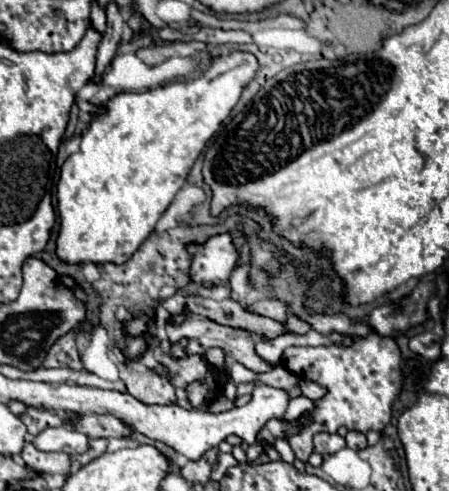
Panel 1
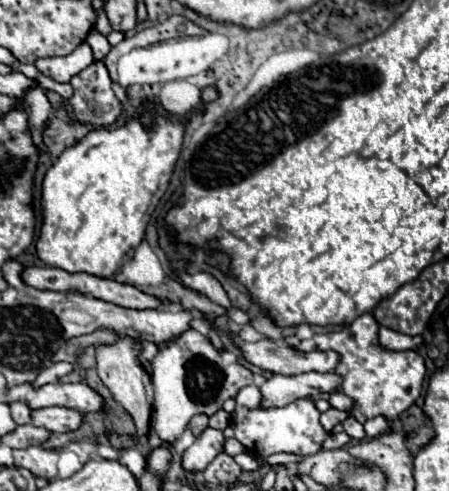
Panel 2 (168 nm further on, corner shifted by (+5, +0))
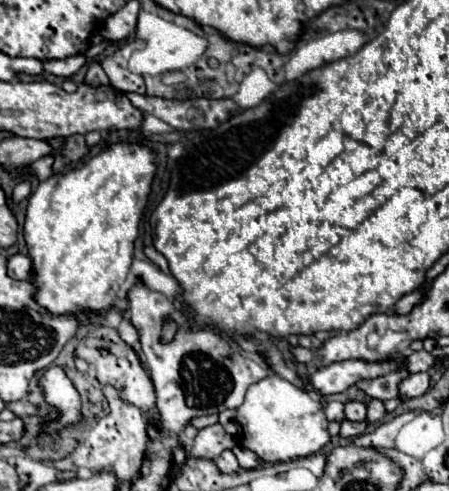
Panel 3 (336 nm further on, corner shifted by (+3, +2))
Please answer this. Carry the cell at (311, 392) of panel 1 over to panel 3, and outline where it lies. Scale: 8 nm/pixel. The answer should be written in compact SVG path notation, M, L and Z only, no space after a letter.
M370 399L370 401L366 401L366 405L368 405L368 417L366 417L368 419L368 425L378 423L386 415L384 405L378 399Z

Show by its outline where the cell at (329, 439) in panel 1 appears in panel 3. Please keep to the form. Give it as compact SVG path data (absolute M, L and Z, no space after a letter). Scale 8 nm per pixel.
M344 419L344 421L342 421L342 429L340 429L340 437L342 437L342 439L354 439L354 437L362 435L362 433L366 431L366 427L368 427L366 421L354 423L354 421Z

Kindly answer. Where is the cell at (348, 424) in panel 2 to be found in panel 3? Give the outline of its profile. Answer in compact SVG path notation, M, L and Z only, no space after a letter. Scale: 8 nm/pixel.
M350 401L350 403L346 403L344 415L350 421L364 421L366 419L366 405L362 401Z

